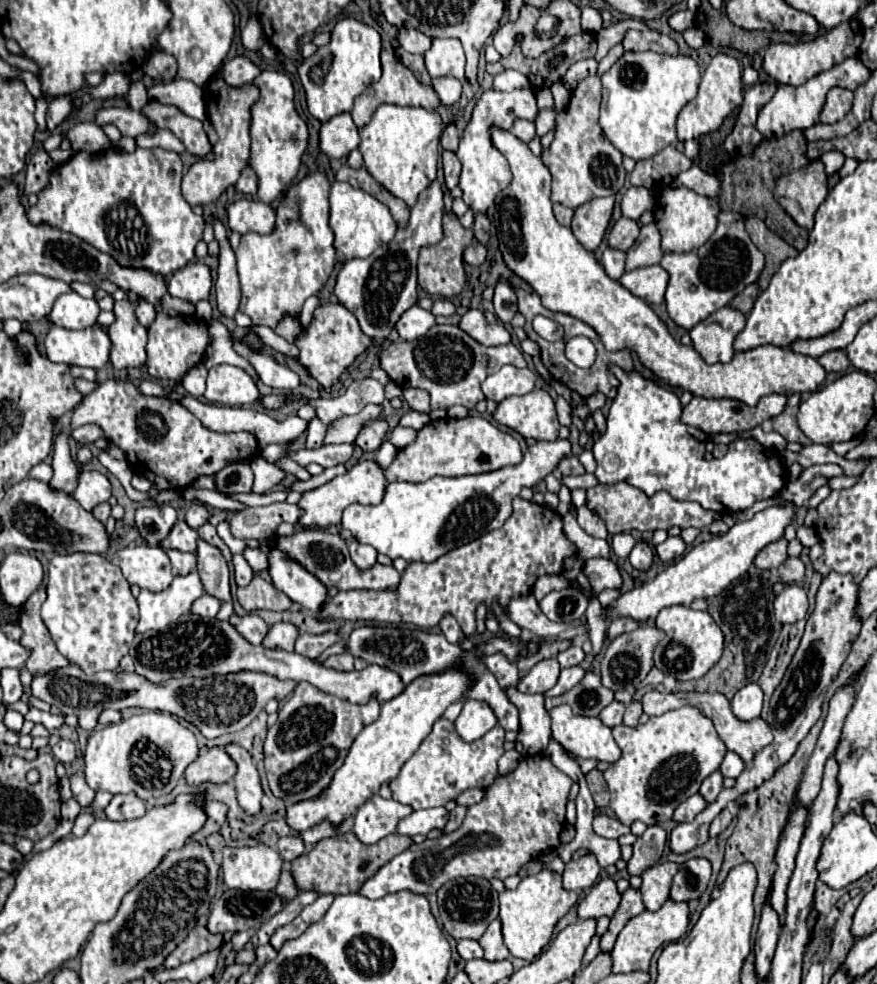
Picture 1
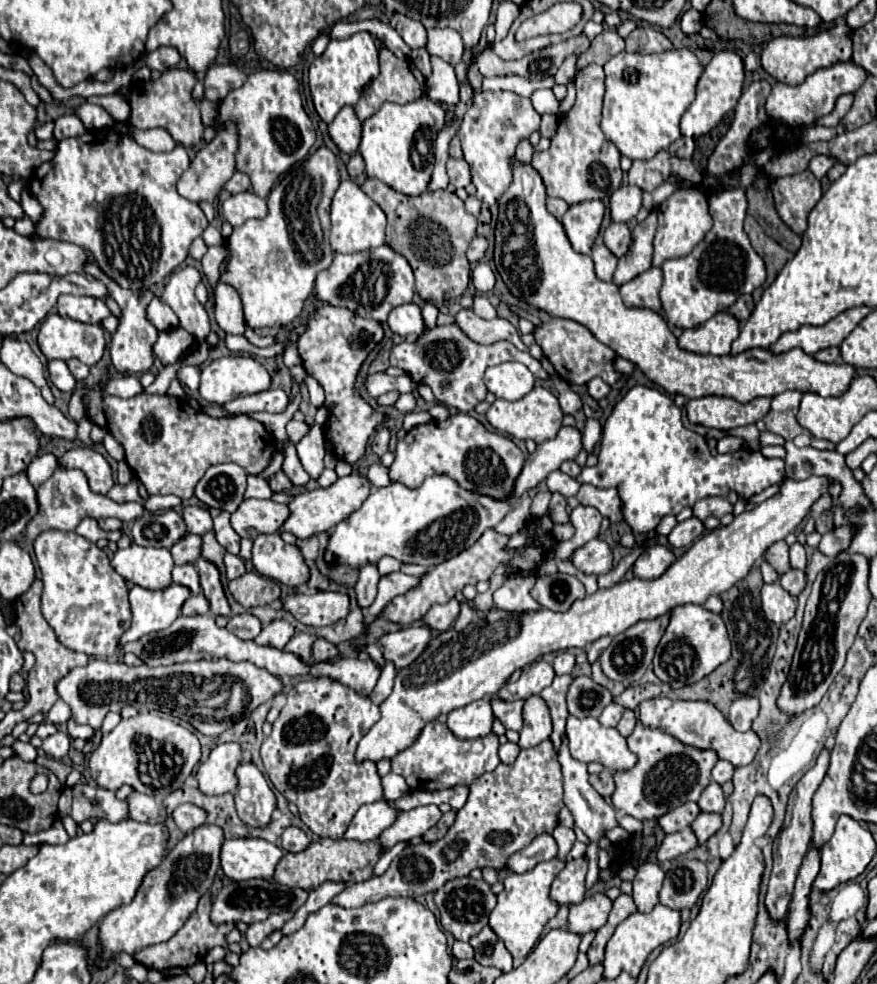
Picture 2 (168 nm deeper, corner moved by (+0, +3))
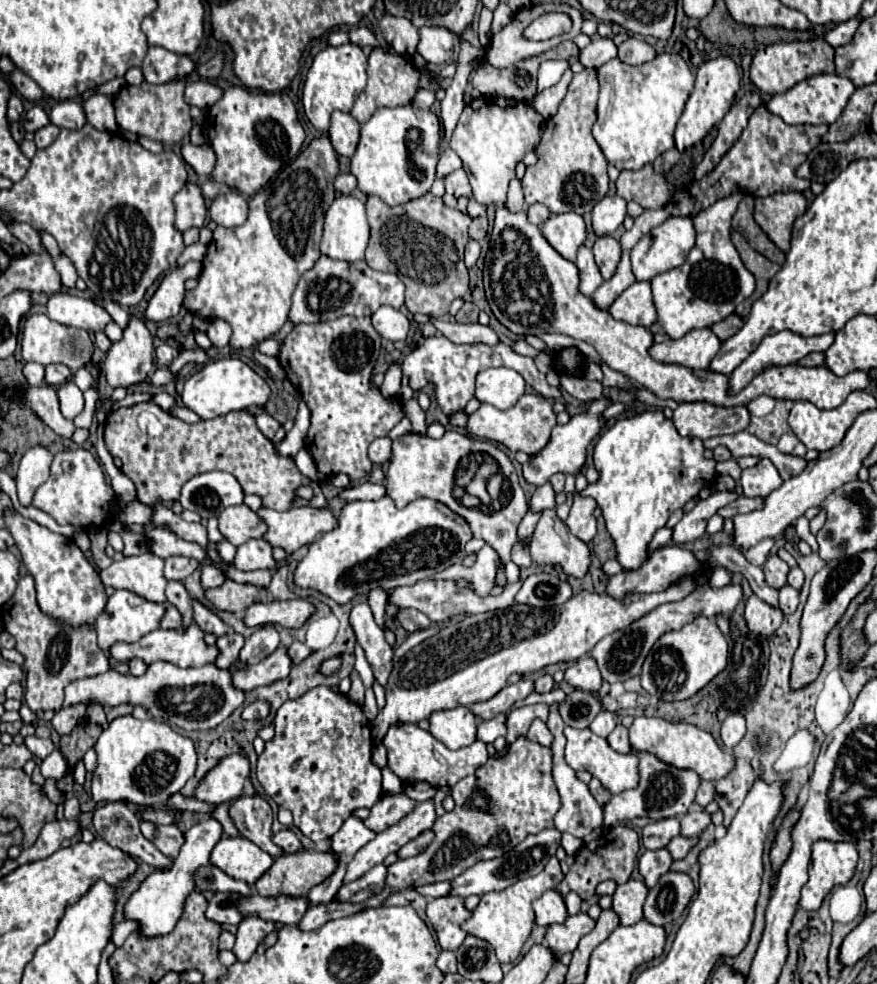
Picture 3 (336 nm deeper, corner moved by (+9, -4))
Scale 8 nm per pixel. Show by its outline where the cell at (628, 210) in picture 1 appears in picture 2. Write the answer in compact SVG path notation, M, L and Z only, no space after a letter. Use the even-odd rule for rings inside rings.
M622 186L610 196L612 222L628 222L642 206L642 190L638 186Z

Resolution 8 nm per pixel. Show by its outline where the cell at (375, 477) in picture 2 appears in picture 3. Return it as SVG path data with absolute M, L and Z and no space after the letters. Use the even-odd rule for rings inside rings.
M365 481L365 483L359 483L359 485L353 485L353 487L339 491L339 499L343 499L343 501L381 499L383 495L385 495L385 487L379 483L371 483L371 481Z

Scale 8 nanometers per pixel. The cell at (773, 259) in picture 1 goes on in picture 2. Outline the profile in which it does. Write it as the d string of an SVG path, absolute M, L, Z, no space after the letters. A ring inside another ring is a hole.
M746 216L746 224L744 224L744 230L752 242L752 248L756 250L756 254L764 260L766 264L766 272L768 272L768 278L766 278L766 286L770 286L774 282L774 278L778 276L778 272L784 268L784 264L794 256L792 252L784 250L778 242L774 242L772 238L768 238L762 228L758 226L758 222L752 218L752 216Z

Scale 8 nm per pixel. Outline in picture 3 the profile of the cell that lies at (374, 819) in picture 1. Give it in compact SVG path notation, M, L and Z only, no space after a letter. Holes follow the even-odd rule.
M351 815L349 819L345 819L343 827L331 837L331 849L341 859L351 859L373 837L375 837L375 833L369 831L369 827L365 827L365 823L361 819Z

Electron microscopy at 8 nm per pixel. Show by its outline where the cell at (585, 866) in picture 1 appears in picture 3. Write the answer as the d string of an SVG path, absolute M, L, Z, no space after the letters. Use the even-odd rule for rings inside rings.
M555 889L545 891L535 903L535 917L537 917L537 925L553 925L553 923L563 923L569 913L565 907L565 899L561 895L557 895Z

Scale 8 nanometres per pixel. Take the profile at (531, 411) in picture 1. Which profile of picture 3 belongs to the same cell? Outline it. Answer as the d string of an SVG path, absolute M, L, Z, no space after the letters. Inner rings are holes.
M525 393L507 411L501 411L501 409L489 405L489 403L481 403L481 407L469 417L467 431L473 437L503 443L511 451L525 451L527 455L535 455L535 453L539 453L549 443L551 429L555 425L557 423L555 423L555 413L553 413L551 401L547 401L545 397L541 397L537 393Z

